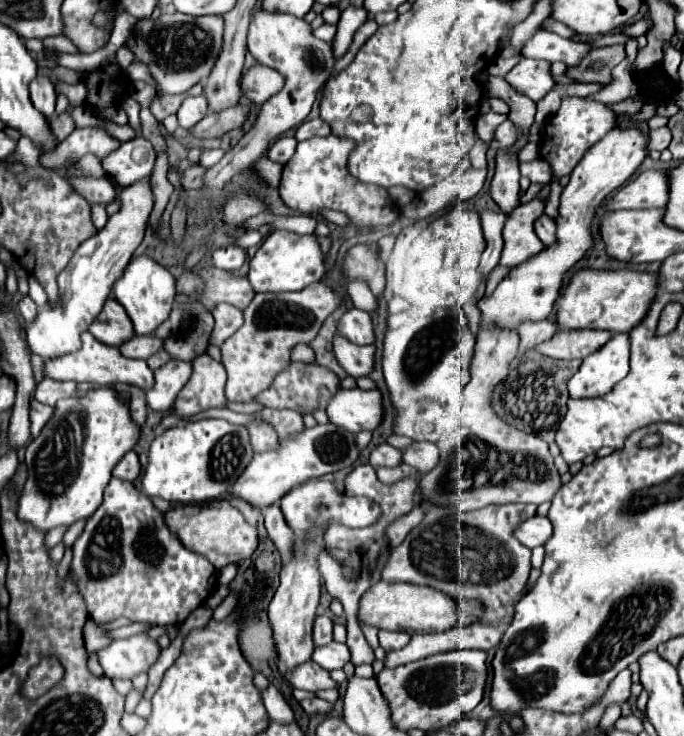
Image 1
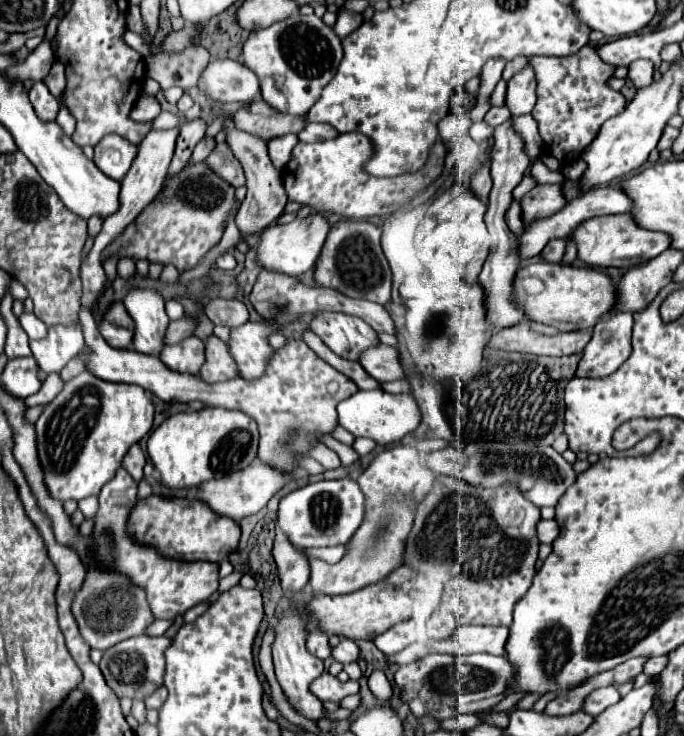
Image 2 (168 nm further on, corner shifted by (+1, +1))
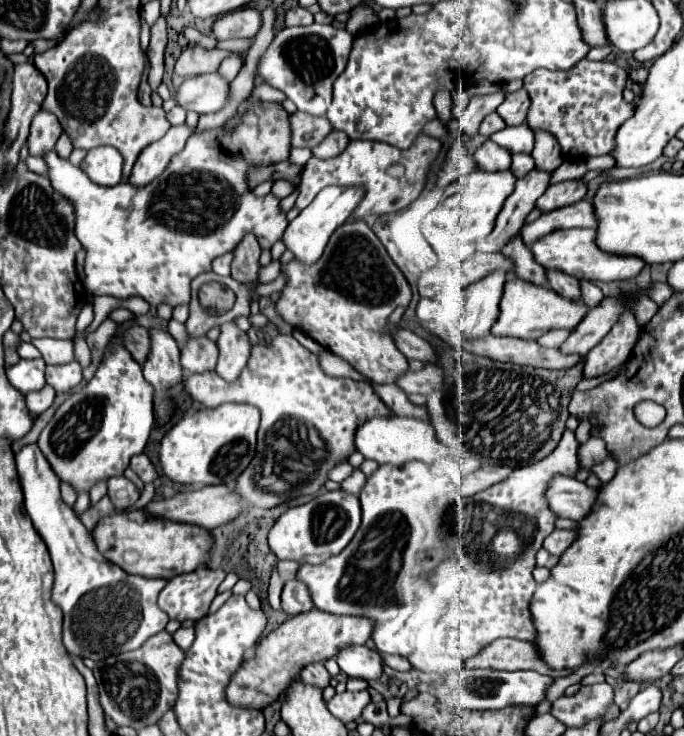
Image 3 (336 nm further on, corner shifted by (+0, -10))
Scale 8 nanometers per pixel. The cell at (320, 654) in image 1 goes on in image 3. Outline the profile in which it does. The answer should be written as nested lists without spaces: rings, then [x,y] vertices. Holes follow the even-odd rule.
[[[352,645],[352,647],[342,649],[336,655],[336,661],[348,677],[358,677],[358,679],[370,681],[370,679],[378,679],[382,675],[380,655],[364,645]]]

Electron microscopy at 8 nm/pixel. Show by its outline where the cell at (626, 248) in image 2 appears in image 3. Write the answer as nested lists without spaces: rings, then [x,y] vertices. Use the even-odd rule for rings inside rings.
[[[560,229],[552,235],[546,235],[544,239],[530,245],[536,261],[542,267],[548,269],[560,269],[576,279],[588,279],[588,281],[626,281],[634,279],[642,269],[644,261],[634,259],[630,255],[608,255],[602,251],[596,243],[596,231],[594,229]]]

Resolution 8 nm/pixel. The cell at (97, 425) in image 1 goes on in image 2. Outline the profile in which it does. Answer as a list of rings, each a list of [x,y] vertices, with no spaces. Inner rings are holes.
[[[85,370],[79,376],[65,382],[59,396],[55,396],[55,400],[45,406],[35,426],[37,426],[39,460],[41,460],[41,466],[45,472],[45,484],[51,496],[59,498],[61,502],[65,502],[67,498],[81,500],[81,498],[99,494],[101,486],[107,484],[115,476],[129,446],[139,442],[151,430],[153,404],[147,398],[147,392],[143,388],[107,382],[97,376],[91,376],[91,372]]]

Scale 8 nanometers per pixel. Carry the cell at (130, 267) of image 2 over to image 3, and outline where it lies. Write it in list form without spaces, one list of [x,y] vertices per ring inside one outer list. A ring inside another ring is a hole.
[[[108,317],[95,332],[87,336],[86,340],[91,350],[92,362],[87,368],[83,369],[83,379],[86,382],[90,381],[94,376],[106,347],[110,343],[111,338],[115,335],[116,328],[117,324]]]

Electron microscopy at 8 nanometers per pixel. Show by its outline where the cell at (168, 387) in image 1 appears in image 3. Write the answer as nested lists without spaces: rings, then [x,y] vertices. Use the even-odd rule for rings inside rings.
[[[208,337],[188,341],[180,351],[180,365],[186,375],[190,373],[206,373],[216,367],[218,347]]]

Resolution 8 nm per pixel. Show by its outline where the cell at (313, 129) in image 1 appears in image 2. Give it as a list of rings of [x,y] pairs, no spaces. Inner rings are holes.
[[[307,124],[307,128],[299,134],[301,142],[321,142],[339,136],[339,132],[331,124]]]

